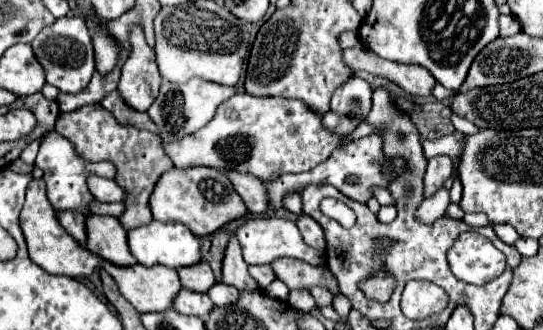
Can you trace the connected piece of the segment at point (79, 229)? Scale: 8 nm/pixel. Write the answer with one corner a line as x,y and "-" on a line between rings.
57,213
57,217
59,217
59,223
65,227
65,231
67,231
67,233
69,233
73,239
81,241
79,245
87,247
85,217
83,217
81,213

